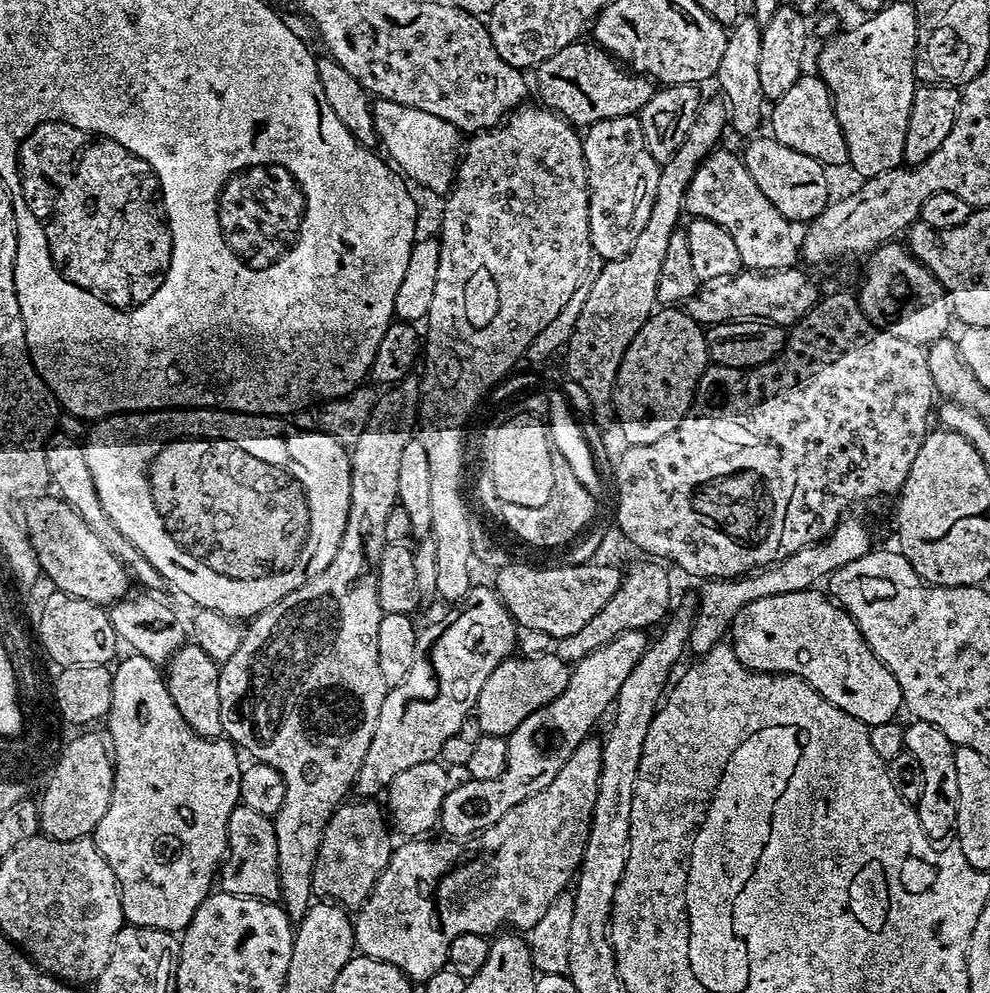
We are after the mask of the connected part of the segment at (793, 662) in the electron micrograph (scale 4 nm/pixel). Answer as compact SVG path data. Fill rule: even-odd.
M809 590L774 594L747 604L732 619L730 629L730 647L738 662L745 664L751 672L787 674L805 680L814 690L818 690L818 694L822 694L822 698L838 706L838 710L846 710L846 714L869 726L895 721L902 712L904 702L898 678L894 678L894 674L890 674L886 665L873 654L850 614L821 592Z

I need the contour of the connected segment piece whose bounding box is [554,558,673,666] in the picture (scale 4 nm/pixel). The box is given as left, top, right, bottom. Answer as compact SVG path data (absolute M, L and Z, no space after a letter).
M652 558L640 559L637 564L629 566L628 572L626 568L620 577L618 590L614 590L614 598L610 598L610 602L606 602L606 606L602 606L602 610L598 610L598 614L594 614L594 618L590 618L582 630L578 630L578 634L561 636L555 641L554 655L573 666L592 651L606 646L623 631L648 630L651 624L659 625L669 615L673 607L672 580L663 568L664 564Z

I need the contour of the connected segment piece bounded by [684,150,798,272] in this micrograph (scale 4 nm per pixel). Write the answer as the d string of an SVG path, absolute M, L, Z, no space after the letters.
M717 150L700 163L690 186L686 186L684 211L700 222L716 224L738 246L738 258L745 269L754 272L777 272L793 267L798 260L798 236L792 233L793 221L787 220L758 190L758 182L750 178L743 159L732 152Z

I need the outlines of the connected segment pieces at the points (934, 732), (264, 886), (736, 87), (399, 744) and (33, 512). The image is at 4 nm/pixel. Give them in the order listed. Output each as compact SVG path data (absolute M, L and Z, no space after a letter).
M913 719L912 725L904 728L903 751L914 754L918 758L918 766L922 766L923 788L914 807L918 814L918 820L926 835L934 842L942 842L954 828L958 818L960 819L960 795L958 794L958 766L956 765L956 748L938 730L936 724L925 720Z
M239 805L236 812L236 817L228 825L229 849L226 857L227 867L222 872L222 876L225 876L223 891L239 896L258 897L260 900L277 901L280 897L280 879L273 819L244 805Z
M744 14L728 28L726 50L722 53L722 62L718 62L714 77L715 83L720 83L719 95L727 107L731 131L736 131L743 138L751 137L757 131L755 128L760 124L760 115L763 112L765 115L766 112L766 101L758 86L758 58L762 51L761 27L755 16Z
M414 661L413 664L416 668L410 668L412 680L404 678L402 683L393 685L383 699L370 747L353 784L353 795L359 799L373 799L378 793L381 795L396 774L415 764L437 759L443 746L453 739L448 732L455 737L457 734L452 728L460 732L456 724L465 725L460 716L428 716L428 704L432 702L433 670L429 662L419 664Z
M59 495L44 496L36 500L25 512L22 523L28 540L36 551L41 573L52 579L51 587L101 606L111 606L129 595L130 573L123 560L103 540L101 533L83 519Z

